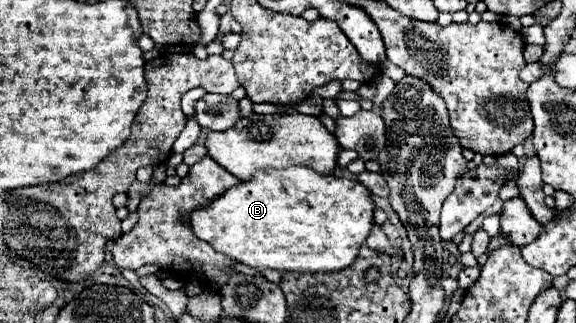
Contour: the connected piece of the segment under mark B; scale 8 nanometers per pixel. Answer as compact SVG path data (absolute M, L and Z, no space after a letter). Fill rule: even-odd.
M310 167L260 169L254 171L252 179L228 189L210 205L194 209L190 215L190 227L198 239L210 243L218 253L258 271L276 269L282 273L330 273L342 271L354 263L366 237L366 231L362 229L372 229L374 225L372 211L374 203L370 199L370 191L356 179L322 175Z

